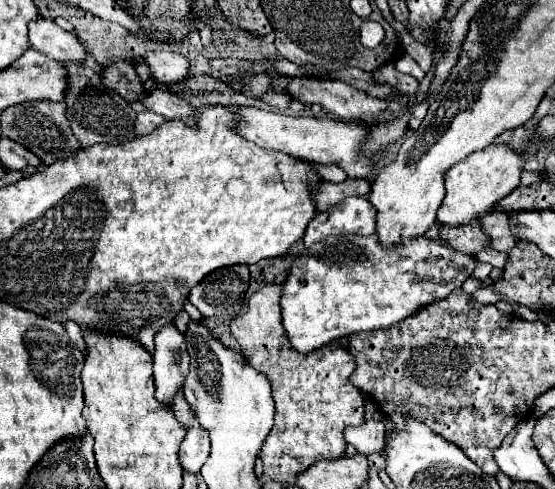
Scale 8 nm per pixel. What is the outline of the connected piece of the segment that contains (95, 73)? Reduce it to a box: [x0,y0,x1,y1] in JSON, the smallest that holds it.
[64,54,136,148]

